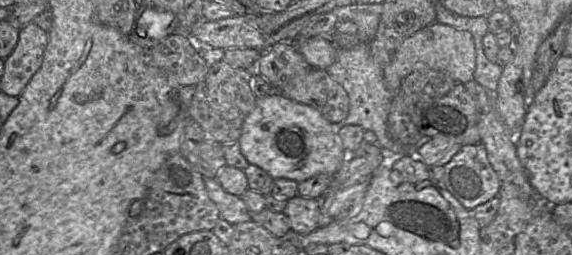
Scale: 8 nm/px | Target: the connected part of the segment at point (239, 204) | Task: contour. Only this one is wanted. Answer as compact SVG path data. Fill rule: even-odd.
M203 177L203 180L208 196L217 206L222 219L231 225L252 220L252 214L240 197L226 192L216 178Z

